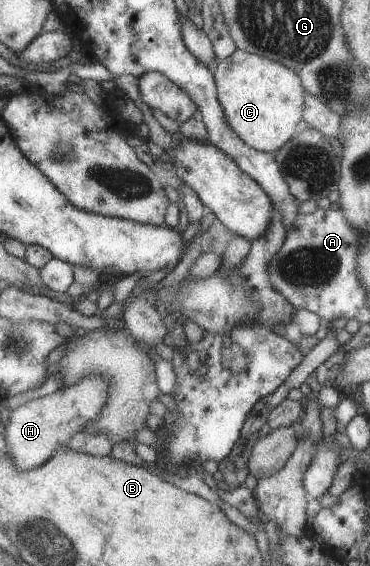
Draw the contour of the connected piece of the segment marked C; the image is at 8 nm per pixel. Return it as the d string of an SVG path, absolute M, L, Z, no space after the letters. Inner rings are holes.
M235 49L228 57L218 61L212 74L225 120L233 133L246 145L261 152L274 153L302 125L301 111L305 91L301 86L300 78L284 64L273 62L264 56Z

